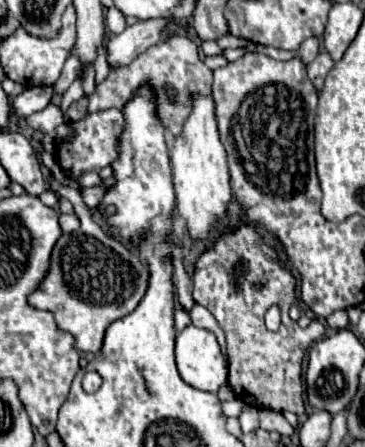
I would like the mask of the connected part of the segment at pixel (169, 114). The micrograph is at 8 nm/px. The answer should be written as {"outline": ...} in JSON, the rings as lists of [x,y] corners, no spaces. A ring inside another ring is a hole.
{"outline":[[[172,34],[166,40],[152,46],[150,50],[146,50],[144,54],[140,54],[134,62],[130,62],[130,66],[110,68],[108,78],[104,82],[100,82],[94,90],[94,94],[90,96],[88,112],[108,110],[108,108],[124,110],[126,102],[130,102],[130,98],[134,98],[138,88],[142,88],[142,86],[152,88],[158,120],[166,126],[168,138],[176,138],[178,134],[182,134],[182,122],[186,122],[186,118],[190,116],[192,98],[198,94],[210,96],[212,70],[200,60],[198,48],[188,36]]]}

